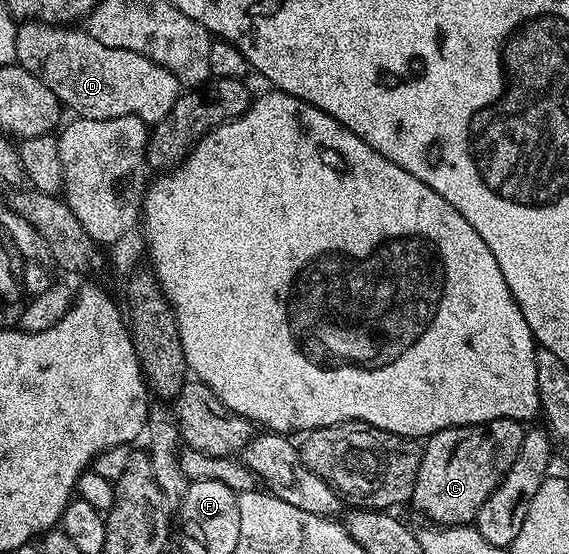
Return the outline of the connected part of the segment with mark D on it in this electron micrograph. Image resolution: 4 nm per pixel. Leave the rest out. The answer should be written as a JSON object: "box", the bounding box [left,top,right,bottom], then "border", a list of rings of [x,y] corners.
{"box":[16,22,180,125],"border":[[[23,22],[16,33],[17,66],[28,69],[28,73],[35,75],[44,85],[48,85],[48,89],[52,89],[63,108],[70,110],[71,107],[74,110],[73,114],[83,119],[111,119],[131,115],[140,117],[148,125],[153,125],[168,117],[180,94],[180,84],[171,71],[153,63],[140,53],[100,45],[100,41],[96,41],[96,37],[92,37],[86,30],[73,31],[74,29],[70,25]]]}

